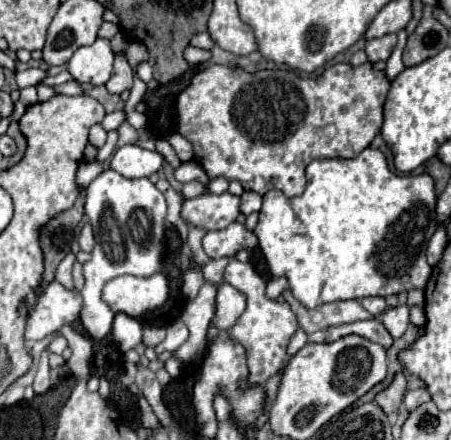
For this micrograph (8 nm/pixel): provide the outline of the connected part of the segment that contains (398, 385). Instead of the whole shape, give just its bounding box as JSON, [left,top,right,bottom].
[374,371,406,413]

